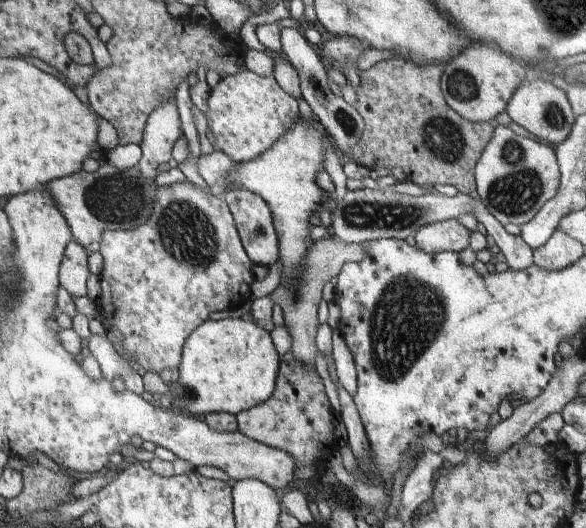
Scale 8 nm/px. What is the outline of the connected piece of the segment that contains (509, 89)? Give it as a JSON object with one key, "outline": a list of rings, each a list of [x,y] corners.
{"outline":[[[477,41],[446,64],[442,90],[449,105],[462,118],[479,123],[493,122],[495,115],[507,108],[513,92],[519,88],[523,73],[523,67],[501,53],[497,45]]]}

